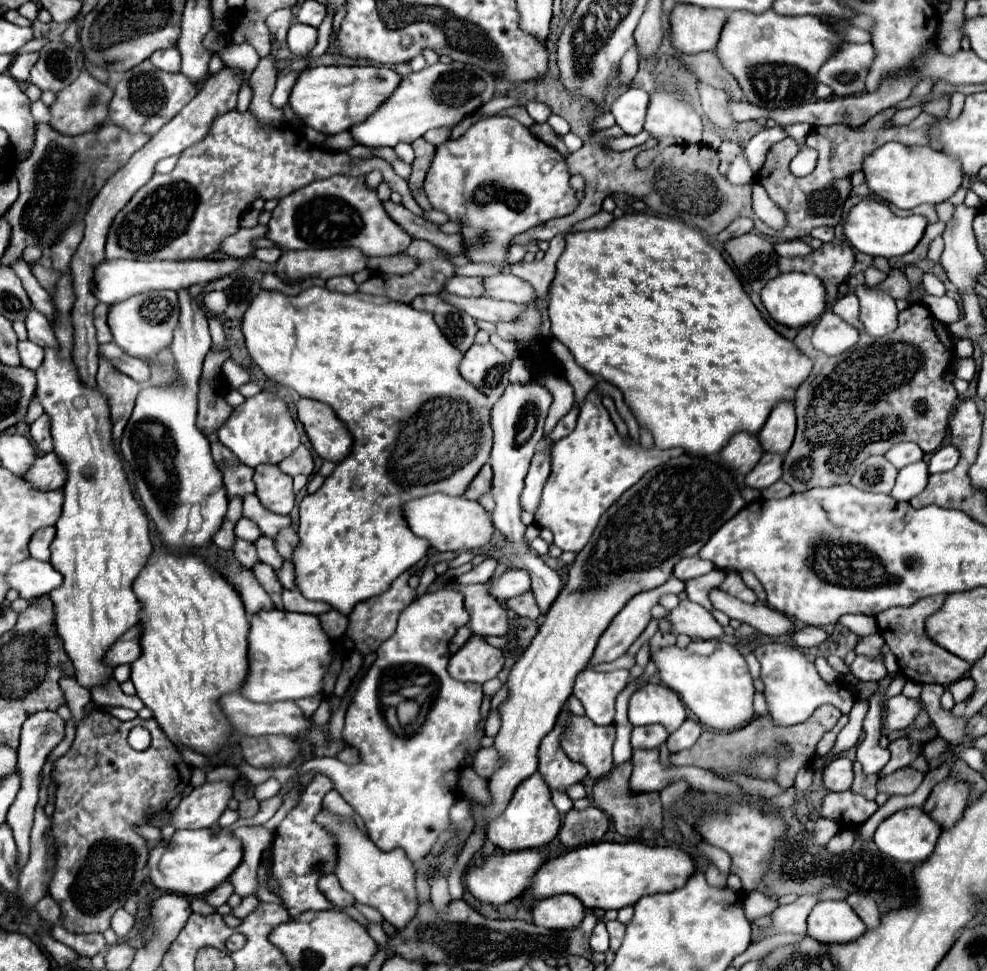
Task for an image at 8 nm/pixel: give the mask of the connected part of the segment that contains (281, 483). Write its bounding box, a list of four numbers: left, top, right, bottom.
[254,464,294,514]

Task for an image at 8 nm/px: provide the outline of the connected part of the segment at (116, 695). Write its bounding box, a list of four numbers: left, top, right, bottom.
[92,680,144,710]

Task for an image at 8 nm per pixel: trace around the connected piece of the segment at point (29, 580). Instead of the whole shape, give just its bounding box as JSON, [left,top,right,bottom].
[6,558,62,598]

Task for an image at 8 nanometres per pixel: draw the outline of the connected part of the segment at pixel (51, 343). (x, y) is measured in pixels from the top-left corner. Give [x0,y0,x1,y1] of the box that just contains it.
[26,310,58,348]

